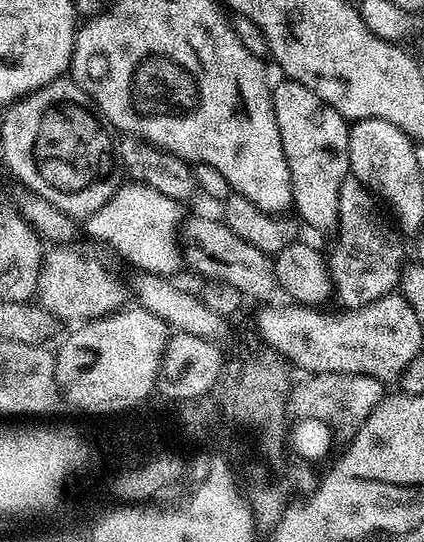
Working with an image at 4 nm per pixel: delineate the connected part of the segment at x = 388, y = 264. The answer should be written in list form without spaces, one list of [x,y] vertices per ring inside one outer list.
[[[350,173],[346,175],[339,185],[339,217],[335,234],[337,234],[337,244],[333,247],[333,252],[328,252],[327,262],[329,265],[329,276],[333,279],[333,289],[336,298],[341,298],[341,307],[352,309],[355,307],[366,307],[369,303],[374,303],[382,295],[388,295],[398,286],[400,282],[401,269],[406,262],[405,247],[401,244],[402,236],[392,227],[385,224],[385,219],[381,216],[378,200],[372,191],[360,183],[356,177]]]

